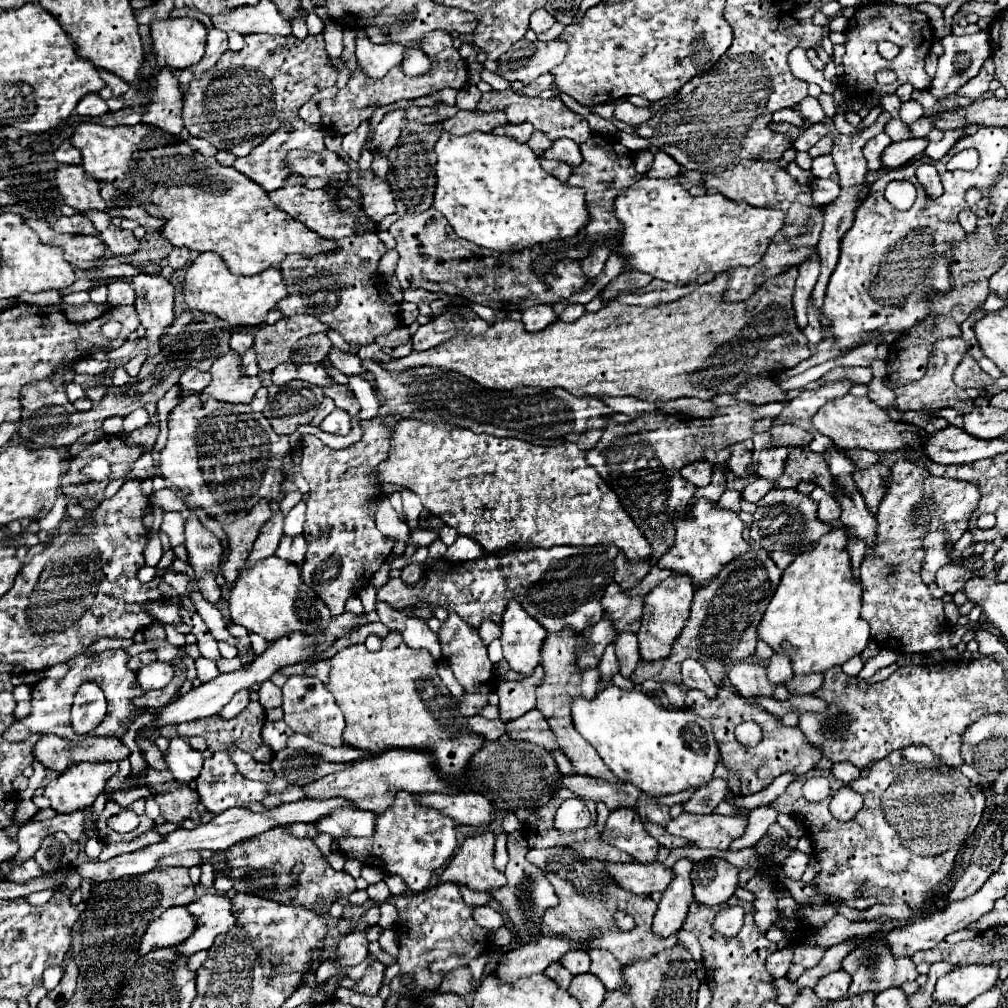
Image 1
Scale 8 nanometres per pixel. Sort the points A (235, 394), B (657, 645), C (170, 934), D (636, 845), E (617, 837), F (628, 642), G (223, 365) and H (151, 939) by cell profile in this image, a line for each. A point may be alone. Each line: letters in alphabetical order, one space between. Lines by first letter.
A G
B
C H
D E
F

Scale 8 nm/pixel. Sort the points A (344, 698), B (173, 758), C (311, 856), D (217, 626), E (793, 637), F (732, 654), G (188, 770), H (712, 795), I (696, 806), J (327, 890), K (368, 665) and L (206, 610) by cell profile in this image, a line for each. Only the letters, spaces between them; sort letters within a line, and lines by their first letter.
A K
B G
C J
D L
E
F
H I

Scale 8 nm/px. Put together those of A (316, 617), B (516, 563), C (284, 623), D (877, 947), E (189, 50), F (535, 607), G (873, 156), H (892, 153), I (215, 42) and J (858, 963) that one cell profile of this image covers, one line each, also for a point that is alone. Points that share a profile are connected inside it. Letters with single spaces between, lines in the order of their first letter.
A C
B F
D J
E
G
H
I

